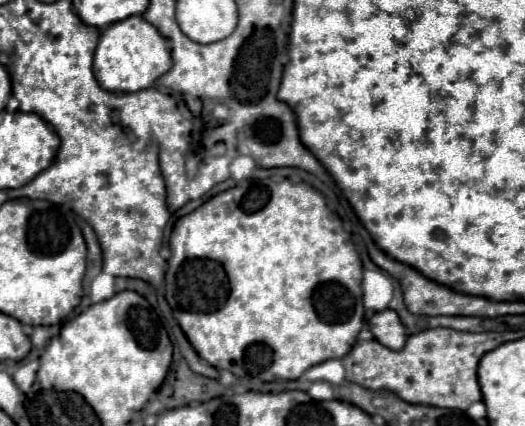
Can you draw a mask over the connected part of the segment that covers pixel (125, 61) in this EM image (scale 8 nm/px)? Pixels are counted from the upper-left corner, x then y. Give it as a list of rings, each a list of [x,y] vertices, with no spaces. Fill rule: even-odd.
[[[141,16],[125,18],[107,26],[99,38],[95,58],[93,58],[93,74],[103,90],[109,92],[139,92],[149,86],[157,78],[161,78],[173,66],[169,42],[161,38],[161,34],[149,26]]]

